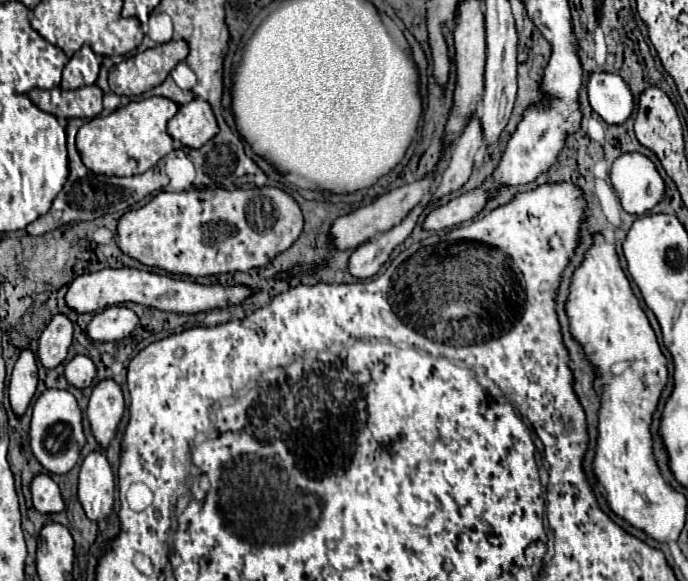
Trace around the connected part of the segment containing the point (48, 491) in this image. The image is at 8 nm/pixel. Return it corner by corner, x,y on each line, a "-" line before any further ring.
38,475
32,481
32,503
40,513
62,513
64,499
58,485
48,475

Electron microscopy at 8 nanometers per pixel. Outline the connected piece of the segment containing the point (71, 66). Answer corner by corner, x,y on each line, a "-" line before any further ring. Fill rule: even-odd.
82,47
72,55
62,71
60,87
62,89
78,89
82,85
94,85
101,67
99,57
94,55
90,47

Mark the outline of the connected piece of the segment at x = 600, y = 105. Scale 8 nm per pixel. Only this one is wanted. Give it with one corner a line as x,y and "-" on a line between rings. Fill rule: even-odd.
590,73
588,101
590,107
610,125
624,123
632,113
632,93
622,77
614,73

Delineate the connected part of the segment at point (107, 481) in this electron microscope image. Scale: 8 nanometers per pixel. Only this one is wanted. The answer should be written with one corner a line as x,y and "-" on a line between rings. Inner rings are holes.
92,451
80,467
78,499
90,521
106,521
114,507
114,473
104,453

